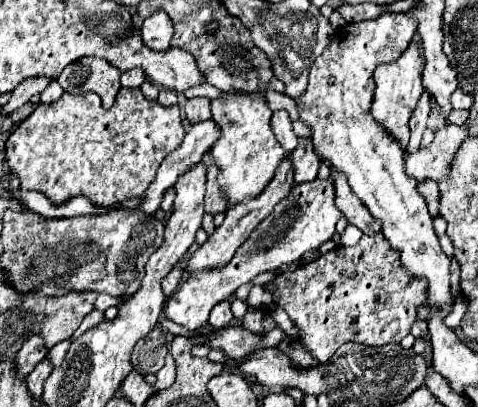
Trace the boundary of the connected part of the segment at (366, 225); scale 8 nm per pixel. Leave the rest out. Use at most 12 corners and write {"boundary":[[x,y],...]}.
{"boundary":[[332,177],[336,207],[366,235],[380,231],[380,223],[352,189],[348,179]]}

